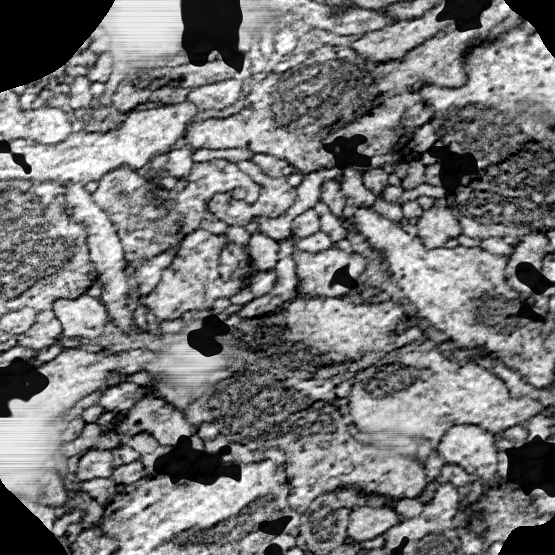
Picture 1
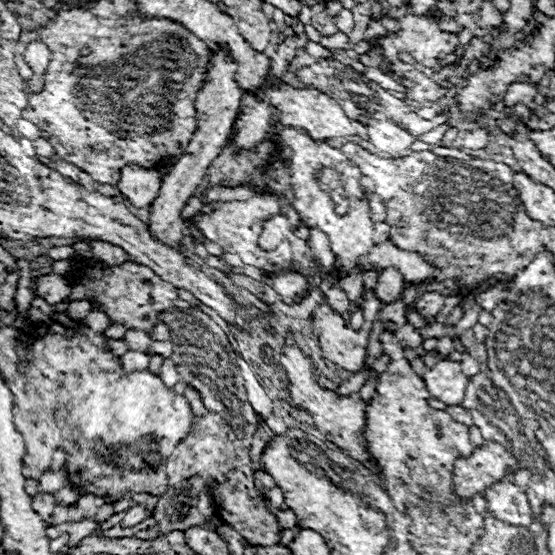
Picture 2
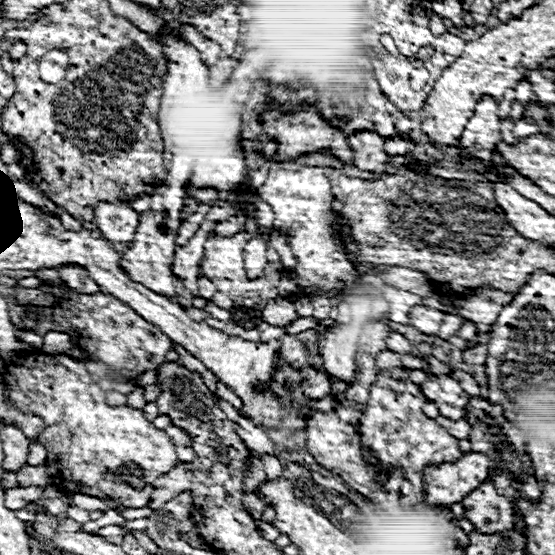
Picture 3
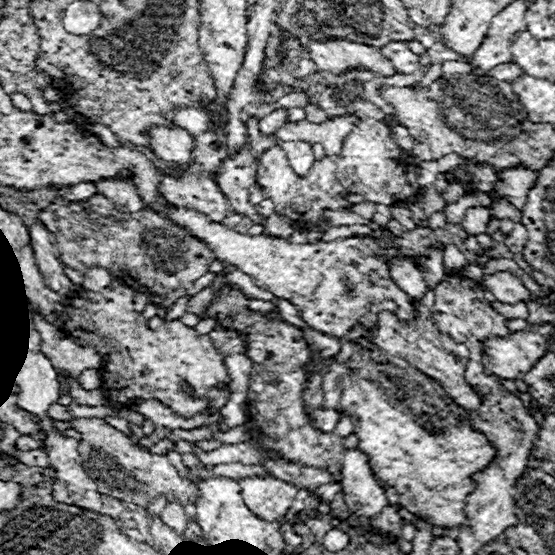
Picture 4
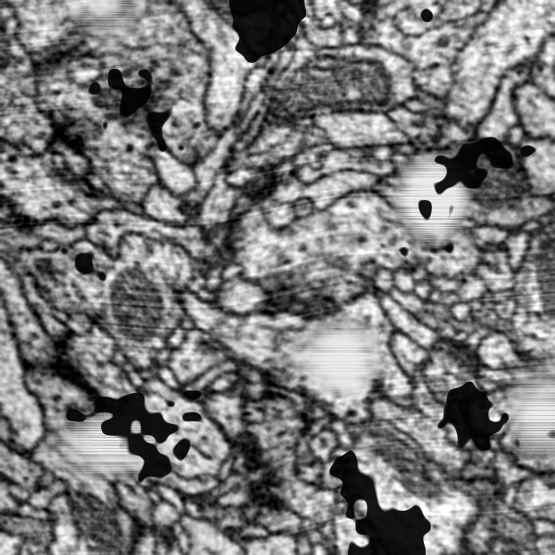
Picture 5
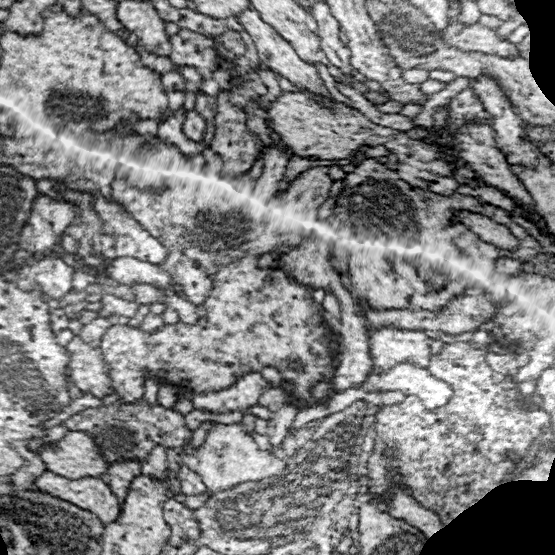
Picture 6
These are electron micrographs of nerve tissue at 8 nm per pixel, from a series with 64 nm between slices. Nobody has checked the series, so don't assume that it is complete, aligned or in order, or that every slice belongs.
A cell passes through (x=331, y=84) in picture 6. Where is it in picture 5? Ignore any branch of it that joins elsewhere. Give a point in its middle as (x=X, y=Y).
(x=192, y=509)

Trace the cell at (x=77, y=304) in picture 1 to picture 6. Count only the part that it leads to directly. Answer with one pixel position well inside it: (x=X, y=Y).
(x=388, y=346)

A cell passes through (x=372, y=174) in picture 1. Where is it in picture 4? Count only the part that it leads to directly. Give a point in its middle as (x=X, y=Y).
(x=478, y=217)

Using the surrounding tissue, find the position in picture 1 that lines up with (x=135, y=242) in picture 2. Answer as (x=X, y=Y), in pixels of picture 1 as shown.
(x=123, y=368)

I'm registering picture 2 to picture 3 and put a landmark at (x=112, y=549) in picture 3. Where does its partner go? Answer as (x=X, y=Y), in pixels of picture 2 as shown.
(x=131, y=539)

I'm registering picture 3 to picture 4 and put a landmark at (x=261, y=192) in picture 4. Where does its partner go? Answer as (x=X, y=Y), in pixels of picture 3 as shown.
(x=213, y=283)

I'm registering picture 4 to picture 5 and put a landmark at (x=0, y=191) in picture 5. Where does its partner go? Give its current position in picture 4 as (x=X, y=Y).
(x=0, y=144)

